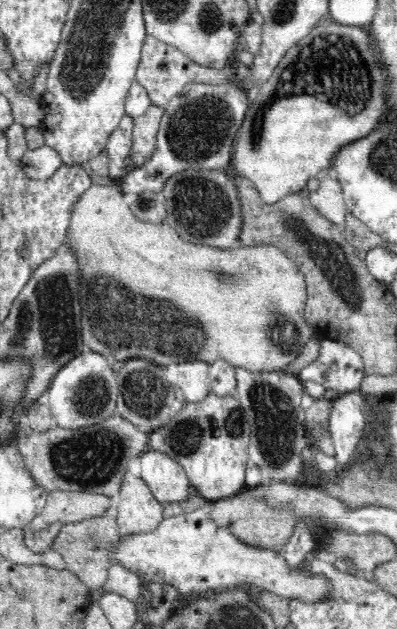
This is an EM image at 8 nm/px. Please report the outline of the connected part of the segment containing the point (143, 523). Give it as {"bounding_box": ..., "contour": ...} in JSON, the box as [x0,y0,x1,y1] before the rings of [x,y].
{"bounding_box":[115,471,164,534],"contour":[[[129,471],[124,474],[115,508],[122,534],[151,532],[164,519],[163,506],[153,496],[148,484]]]}

